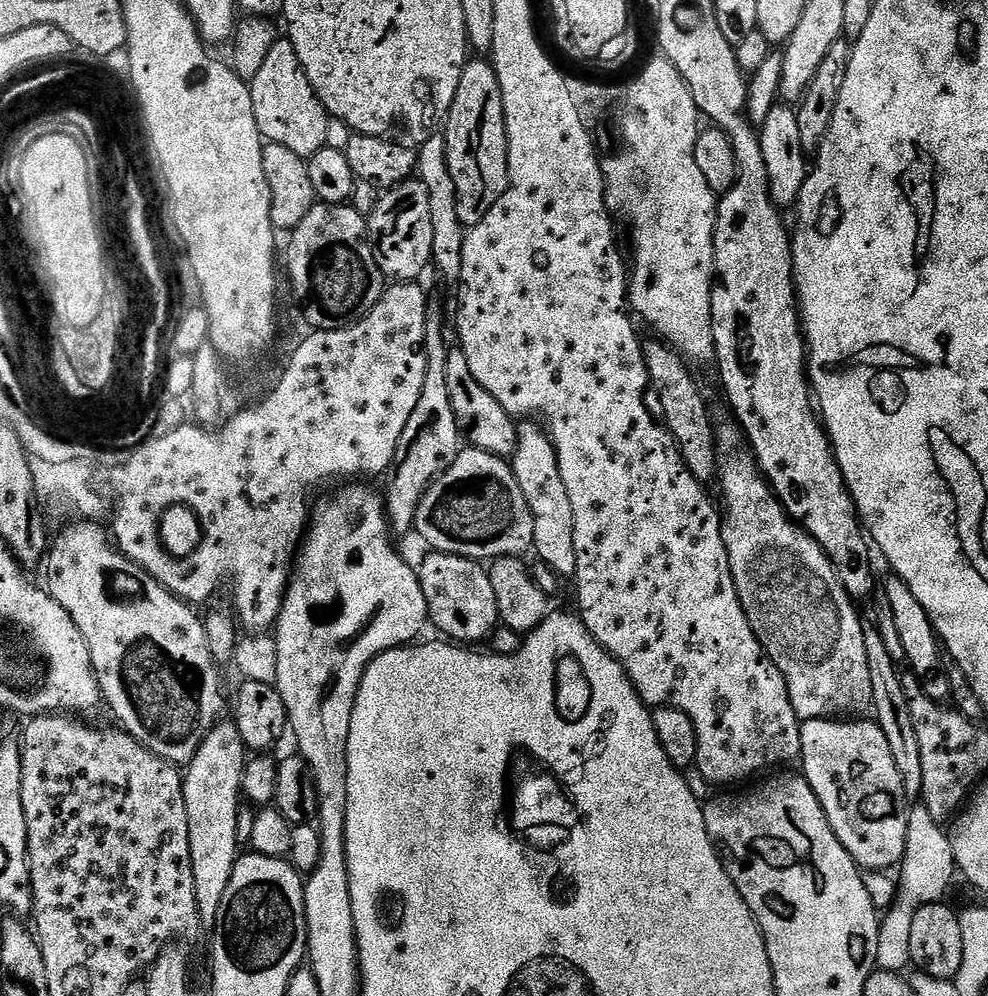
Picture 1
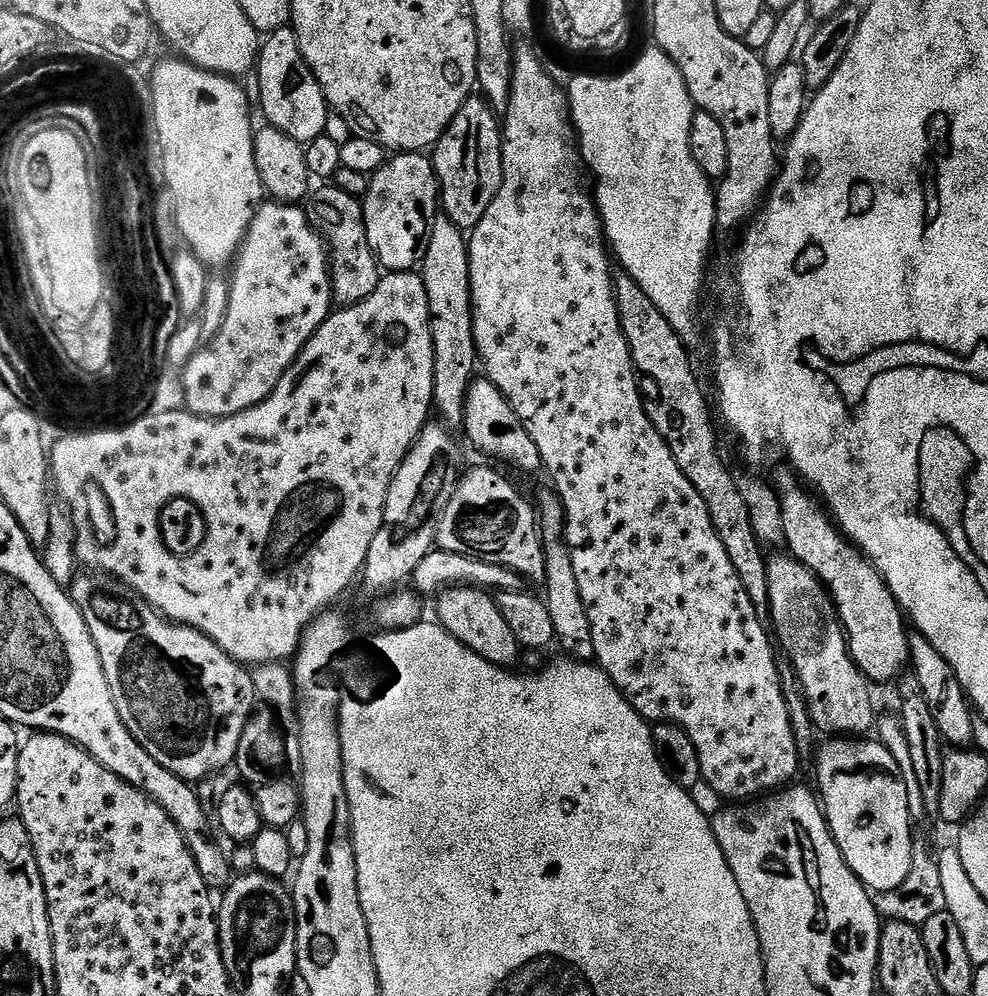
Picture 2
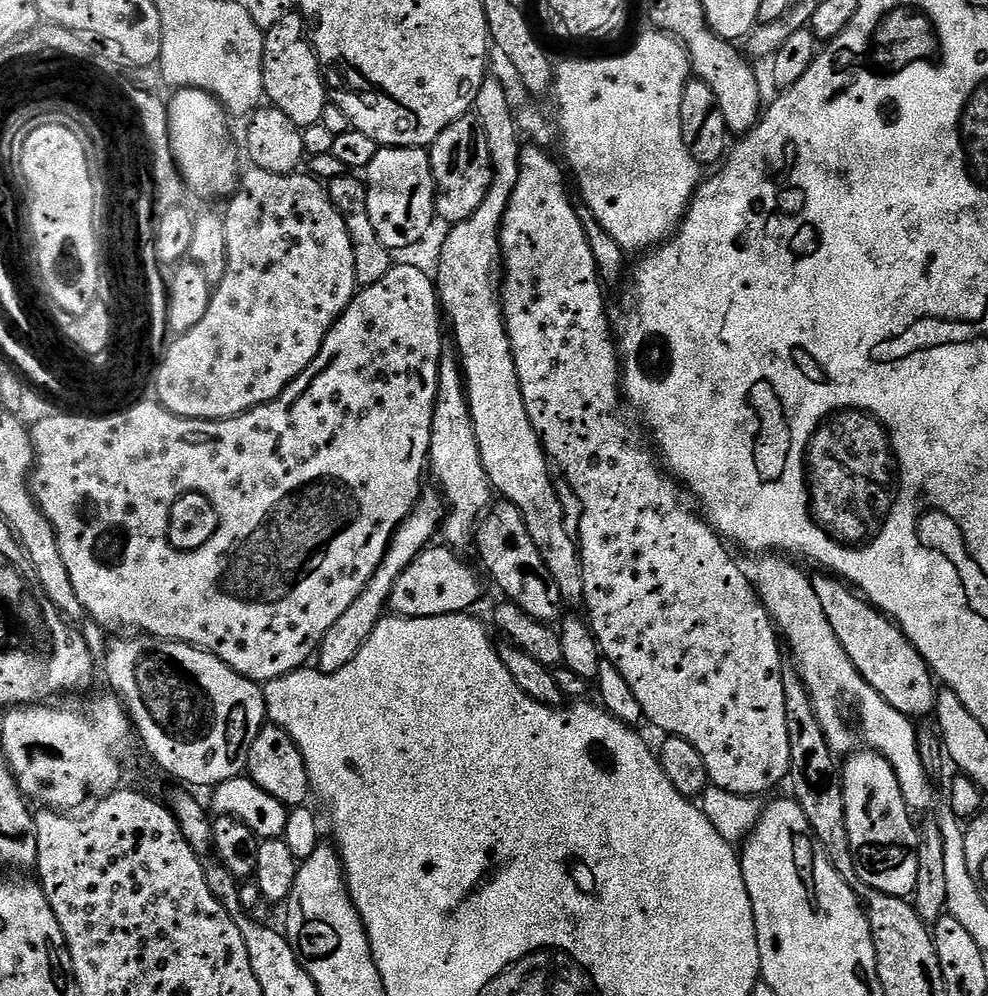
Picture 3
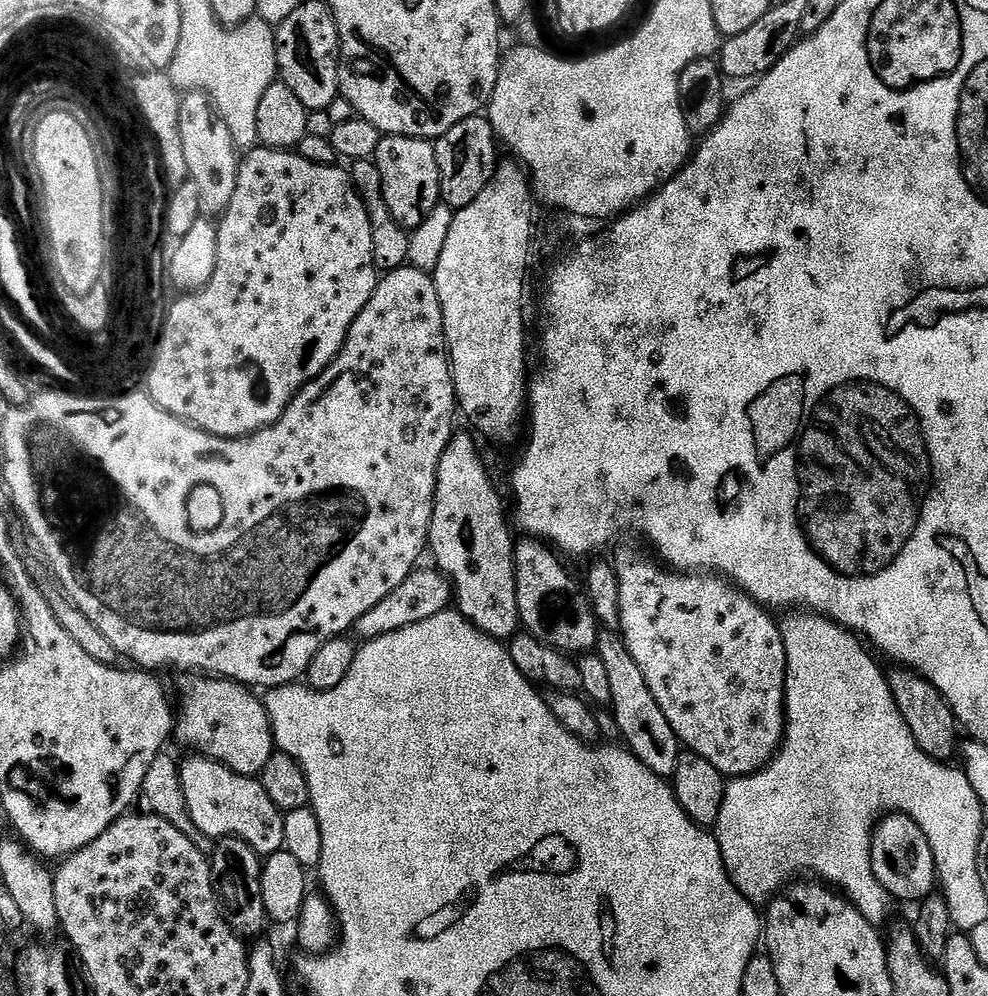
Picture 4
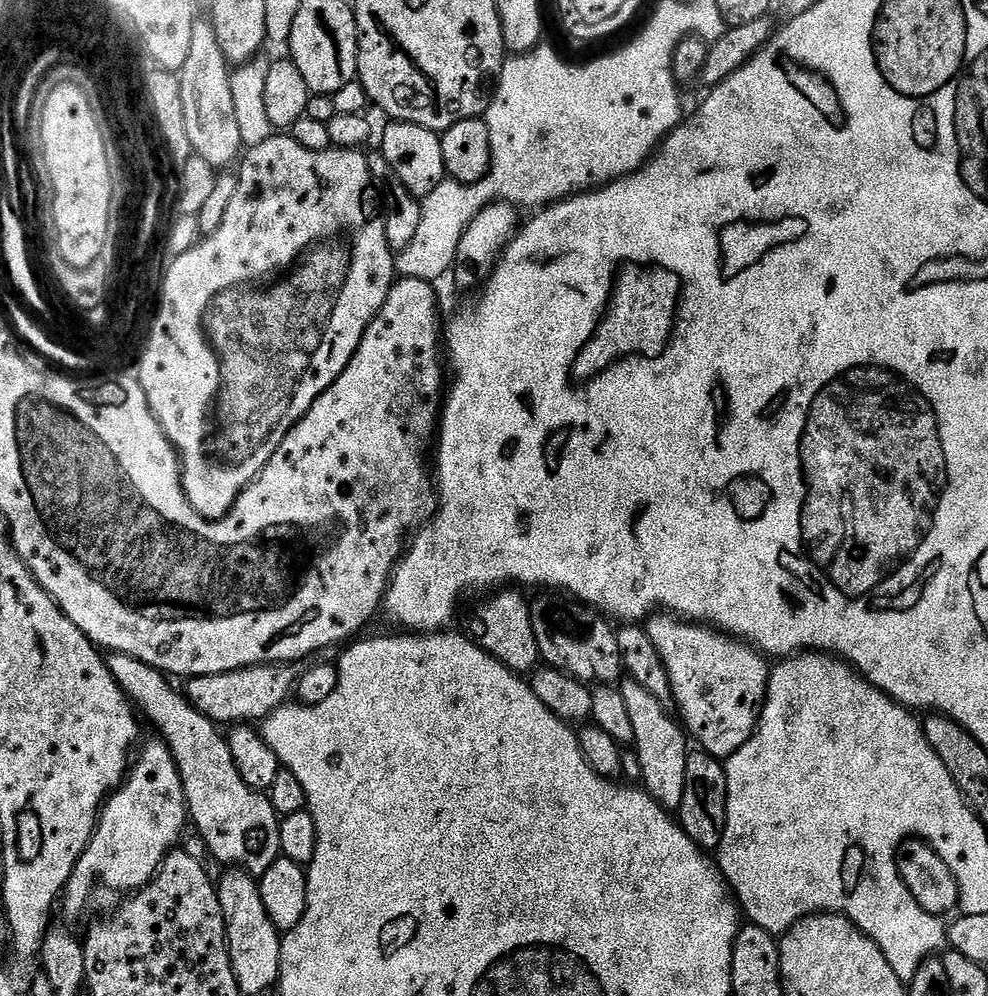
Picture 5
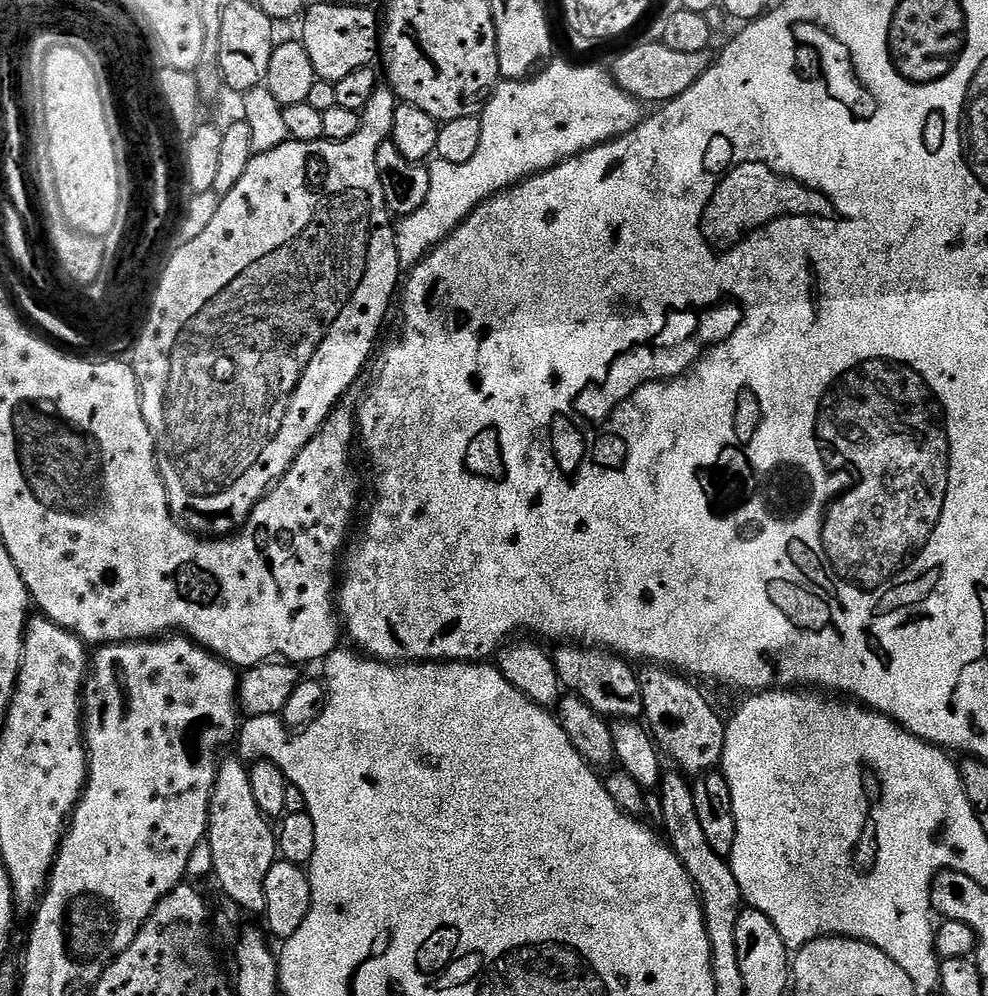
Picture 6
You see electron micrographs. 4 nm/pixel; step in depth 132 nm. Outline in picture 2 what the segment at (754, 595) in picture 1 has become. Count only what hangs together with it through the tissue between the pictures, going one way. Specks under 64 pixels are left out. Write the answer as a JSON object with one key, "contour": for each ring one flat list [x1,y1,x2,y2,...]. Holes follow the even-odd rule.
{"contour":[[773,555,768,561,768,615,775,639,778,644,780,639,784,647,783,655,790,658,802,682,812,720,821,733,871,733,868,731,871,728,873,731,878,716,872,713,870,681,852,661,848,638,840,625,832,597,809,568,792,559,791,555,783,555]]}

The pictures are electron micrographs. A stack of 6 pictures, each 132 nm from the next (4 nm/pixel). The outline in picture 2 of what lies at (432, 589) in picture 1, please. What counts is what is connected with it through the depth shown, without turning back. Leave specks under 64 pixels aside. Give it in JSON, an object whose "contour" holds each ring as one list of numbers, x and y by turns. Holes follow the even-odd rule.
{"contour":[[469,586,449,587,439,593,436,601,435,619,450,635,458,638,458,642,474,650,474,654,486,658,486,662,490,662,495,668,505,670,515,669,515,664,521,663,522,649,518,638,514,638,514,630,506,626,502,610,485,589]]}

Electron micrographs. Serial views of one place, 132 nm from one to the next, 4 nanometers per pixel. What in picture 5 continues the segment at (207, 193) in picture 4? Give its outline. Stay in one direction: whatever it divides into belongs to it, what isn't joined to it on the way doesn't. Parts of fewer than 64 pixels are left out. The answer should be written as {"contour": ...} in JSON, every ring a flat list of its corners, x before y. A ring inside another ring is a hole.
{"contour":[[209,17,196,18,193,37,190,38,189,57,178,75,185,129,193,153,202,157,214,169,224,170,231,167,244,147,234,113,233,91,230,90,230,65,218,45,218,38]]}

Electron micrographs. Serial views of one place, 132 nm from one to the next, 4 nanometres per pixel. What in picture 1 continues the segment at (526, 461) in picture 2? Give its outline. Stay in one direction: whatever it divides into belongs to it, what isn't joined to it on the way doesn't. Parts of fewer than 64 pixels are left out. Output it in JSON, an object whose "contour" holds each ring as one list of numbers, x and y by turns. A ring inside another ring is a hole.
{"contour":[[458,346,451,347,446,360,446,386,449,387,450,404,454,409,461,435,471,446,484,452,494,453,501,458,511,457,516,451,517,425,498,405,498,400,487,394,474,379,467,365,466,356]]}

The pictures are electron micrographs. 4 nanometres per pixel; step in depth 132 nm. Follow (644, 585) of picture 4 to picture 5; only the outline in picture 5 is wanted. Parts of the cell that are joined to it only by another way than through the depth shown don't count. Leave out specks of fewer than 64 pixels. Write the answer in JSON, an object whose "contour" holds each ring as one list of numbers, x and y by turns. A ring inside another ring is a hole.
{"contour":[[672,614,653,615,647,621,646,627,654,650,658,650,666,666,666,674,670,674,672,700,680,707,679,719,687,735,695,743,697,740,700,743,697,745,703,751,717,758,730,757,739,748,746,746,746,742,754,734,756,723,760,720,760,712,764,708,770,671,769,661,753,645,735,636,729,636,700,622,677,618]]}

